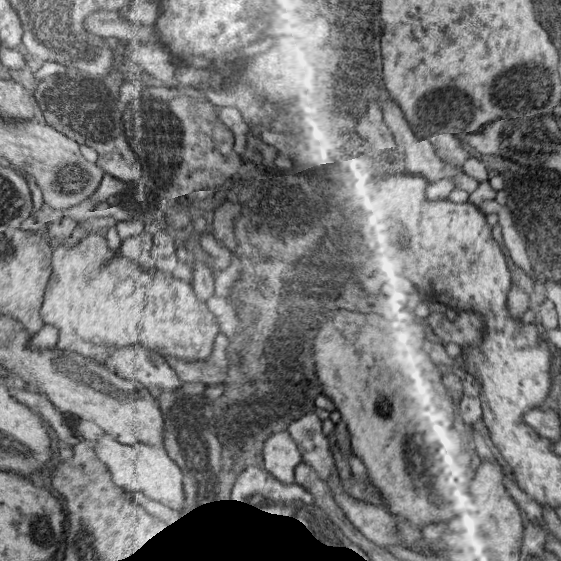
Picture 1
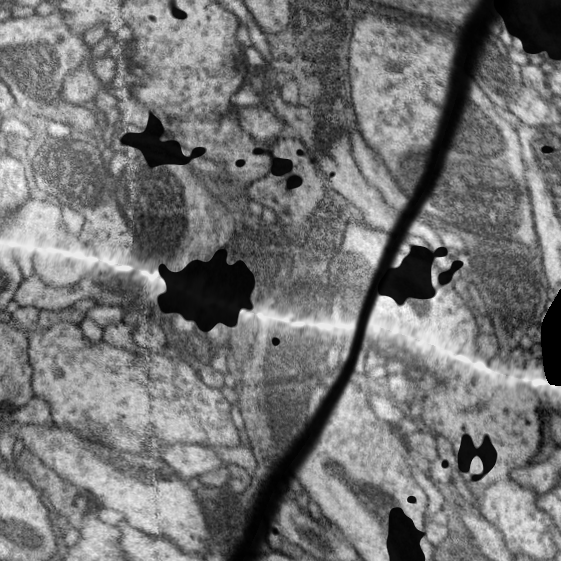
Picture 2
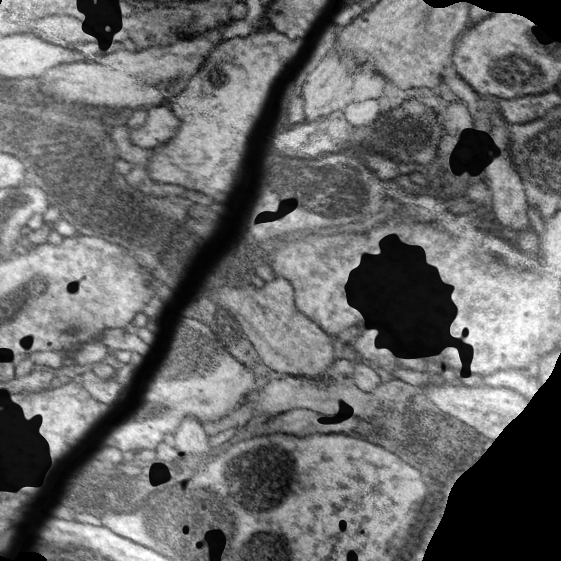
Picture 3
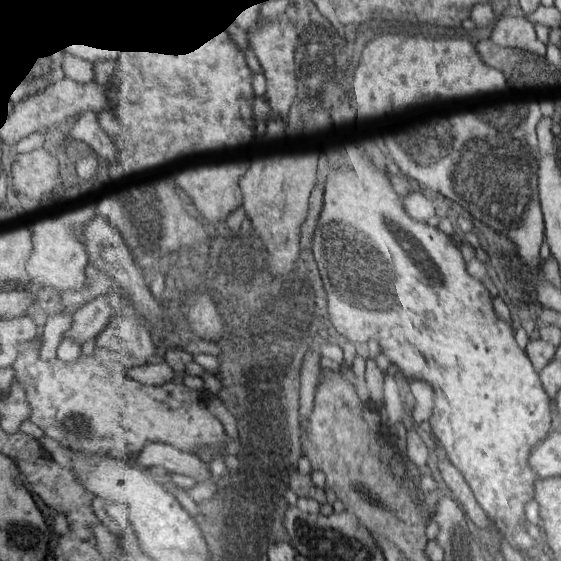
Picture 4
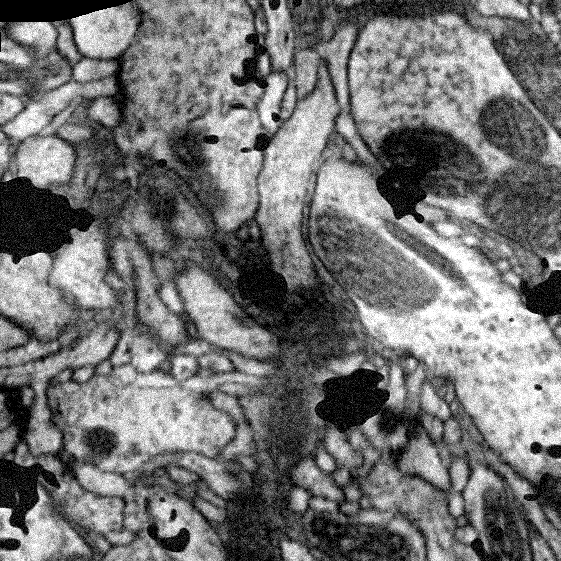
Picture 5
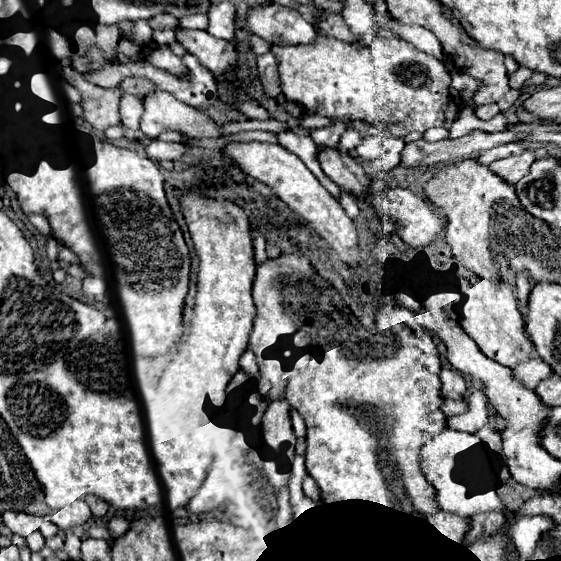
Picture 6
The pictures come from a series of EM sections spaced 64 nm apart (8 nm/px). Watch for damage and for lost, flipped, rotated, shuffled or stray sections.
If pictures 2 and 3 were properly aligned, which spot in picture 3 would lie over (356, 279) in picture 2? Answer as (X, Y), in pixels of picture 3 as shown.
(182, 350)

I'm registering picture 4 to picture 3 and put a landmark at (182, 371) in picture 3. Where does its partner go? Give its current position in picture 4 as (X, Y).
(372, 256)

